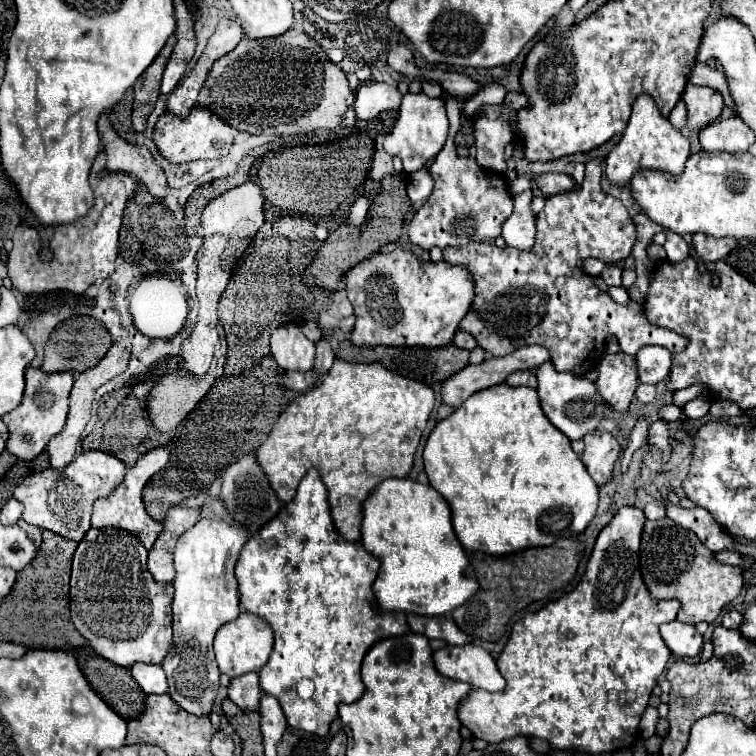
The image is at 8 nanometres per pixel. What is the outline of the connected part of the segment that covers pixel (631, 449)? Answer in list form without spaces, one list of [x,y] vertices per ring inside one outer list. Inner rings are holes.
[[[644,416],[638,418],[638,422],[634,424],[632,432],[630,432],[630,442],[626,446],[626,452],[624,452],[624,460],[630,460],[632,454],[646,442],[646,436],[648,436],[648,422]]]

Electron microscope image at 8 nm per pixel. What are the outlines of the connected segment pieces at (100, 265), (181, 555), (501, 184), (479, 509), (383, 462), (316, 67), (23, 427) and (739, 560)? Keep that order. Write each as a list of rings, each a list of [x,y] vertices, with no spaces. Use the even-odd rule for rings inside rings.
[[[100,152],[90,170],[90,186],[94,192],[94,206],[90,208],[90,216],[74,222],[62,224],[56,228],[50,242],[50,258],[42,258],[42,244],[36,228],[26,224],[18,224],[12,236],[14,248],[8,254],[8,276],[22,294],[42,294],[52,290],[68,290],[72,294],[84,294],[86,288],[102,278],[108,278],[114,272],[114,260],[119,254],[119,230],[122,224],[122,212],[128,200],[128,194],[122,186],[118,174],[106,170],[106,154]]]
[[[208,496],[204,504],[200,506],[200,520],[194,524],[194,528],[186,530],[176,544],[174,550],[174,568],[176,576],[172,580],[174,586],[174,600],[172,600],[172,630],[174,630],[174,648],[166,654],[162,668],[168,678],[168,694],[180,704],[186,712],[194,716],[206,716],[210,714],[212,702],[218,692],[218,676],[220,670],[214,662],[214,652],[212,652],[212,640],[216,630],[234,620],[240,614],[240,600],[238,600],[238,586],[234,578],[234,564],[240,554],[240,548],[246,544],[248,532],[246,526],[238,524],[230,512],[226,512],[226,504],[222,504],[220,496]]]
[[[444,144],[444,148],[434,158],[428,170],[434,180],[434,190],[426,200],[426,204],[416,212],[416,216],[410,222],[410,240],[426,250],[430,250],[432,246],[444,248],[444,246],[464,246],[468,242],[494,242],[500,236],[502,222],[512,214],[512,194],[508,192],[508,180],[496,172],[494,174],[490,172],[488,176],[488,172],[482,170],[474,158],[460,158],[454,144]]]
[[[498,384],[492,388],[486,388],[482,392],[476,392],[474,396],[470,396],[466,402],[462,402],[454,414],[450,414],[446,420],[438,422],[436,428],[432,430],[432,434],[428,436],[426,448],[424,448],[424,470],[428,476],[430,486],[434,486],[434,490],[438,490],[442,494],[442,498],[446,498],[446,502],[450,504],[452,510],[452,526],[454,532],[458,536],[458,540],[462,542],[462,546],[466,550],[480,550],[486,554],[510,554],[510,552],[518,552],[530,546],[550,546],[554,544],[558,538],[570,538],[574,534],[584,532],[584,528],[590,524],[590,520],[596,514],[596,506],[598,506],[598,484],[590,478],[590,474],[586,472],[582,460],[578,454],[574,454],[570,440],[558,432],[550,420],[546,420],[540,404],[538,404],[538,394],[532,388],[510,388],[508,384]]]
[[[336,358],[322,384],[300,394],[280,414],[270,436],[256,450],[256,458],[284,504],[294,498],[306,470],[316,466],[328,488],[338,532],[358,542],[364,500],[382,480],[408,476],[432,408],[434,390],[428,384],[398,376],[380,362],[362,364]]]
[[[290,28],[282,36],[270,40],[248,40],[244,38],[230,54],[222,56],[210,70],[206,84],[198,96],[197,104],[212,110],[224,122],[234,126],[236,130],[262,134],[276,138],[276,146],[260,148],[260,154],[272,148],[282,148],[282,144],[290,144],[290,148],[302,148],[304,138],[298,138],[298,116],[344,116],[352,98],[352,88],[348,78],[340,66],[330,62],[330,58],[322,52],[322,46],[310,44],[310,36]]]
[[[26,368],[26,390],[18,408],[8,412],[2,420],[8,426],[10,438],[6,450],[20,460],[36,458],[48,440],[64,428],[68,414],[68,394],[74,384],[74,372],[44,372],[42,368]]]
[[[722,550],[722,552],[716,554],[716,558],[722,560],[722,562],[726,562],[726,564],[734,564],[734,566],[738,566],[738,568],[744,568],[744,558],[742,558],[742,554],[736,552],[736,550]]]

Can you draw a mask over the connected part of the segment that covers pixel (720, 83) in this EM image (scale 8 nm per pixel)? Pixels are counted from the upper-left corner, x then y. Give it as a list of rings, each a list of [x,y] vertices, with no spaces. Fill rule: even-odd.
[[[696,64],[694,66],[694,70],[692,70],[692,74],[690,74],[690,84],[694,84],[694,86],[700,86],[700,84],[704,84],[704,86],[712,86],[712,88],[716,88],[718,92],[722,92],[722,94],[726,94],[726,86],[724,86],[724,78],[726,76],[722,76],[722,70],[712,70],[708,64]]]

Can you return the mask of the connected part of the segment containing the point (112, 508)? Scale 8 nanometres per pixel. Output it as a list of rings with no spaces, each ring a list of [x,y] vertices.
[[[158,446],[158,448],[150,450],[150,452],[146,452],[144,456],[140,456],[138,462],[126,472],[126,476],[124,476],[122,484],[118,484],[118,488],[114,488],[114,492],[112,492],[110,496],[106,496],[106,498],[94,502],[92,526],[96,526],[96,528],[114,526],[114,528],[128,530],[128,532],[136,534],[136,536],[142,540],[142,544],[150,550],[152,544],[154,544],[154,540],[156,540],[156,536],[158,536],[160,530],[162,530],[162,524],[156,522],[154,518],[150,518],[148,512],[144,510],[144,504],[142,504],[142,490],[144,490],[146,482],[148,482],[158,470],[162,470],[162,468],[166,466],[168,456],[170,456],[170,452],[168,452],[166,446]]]

